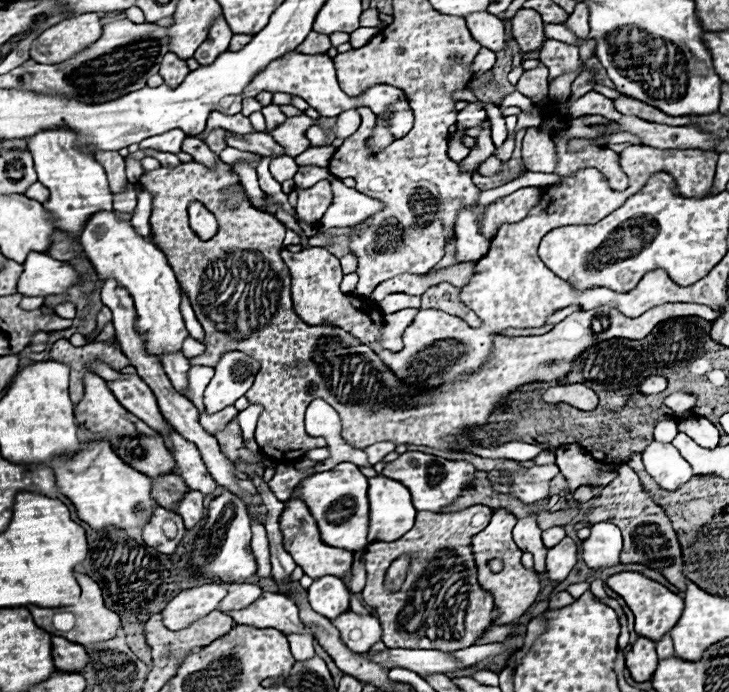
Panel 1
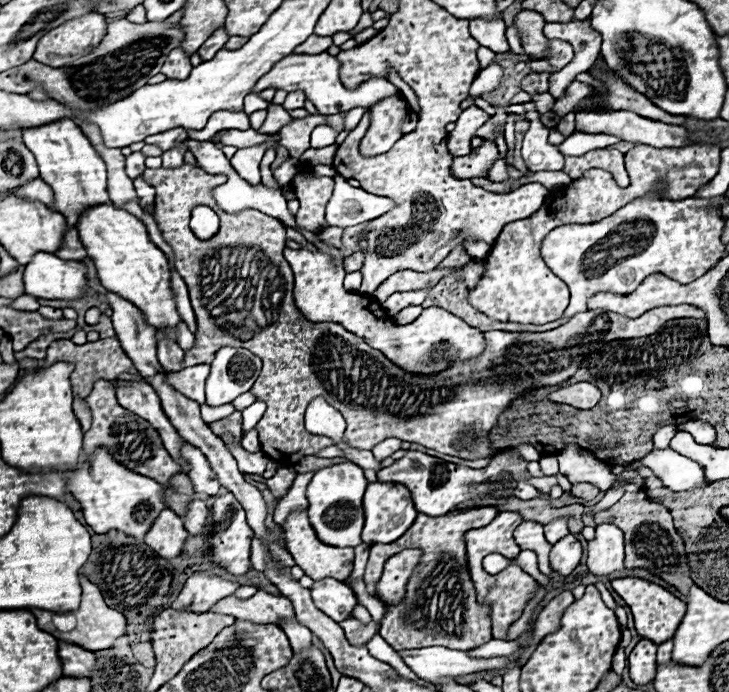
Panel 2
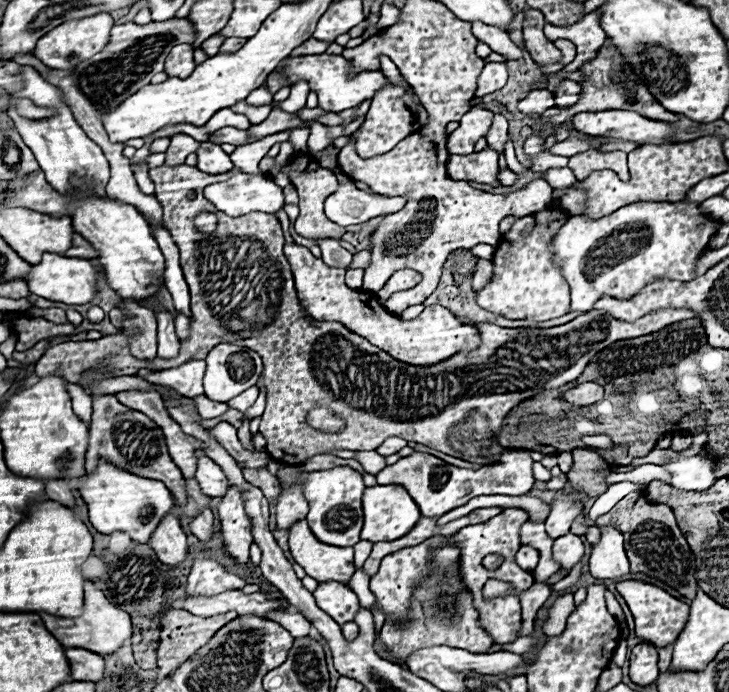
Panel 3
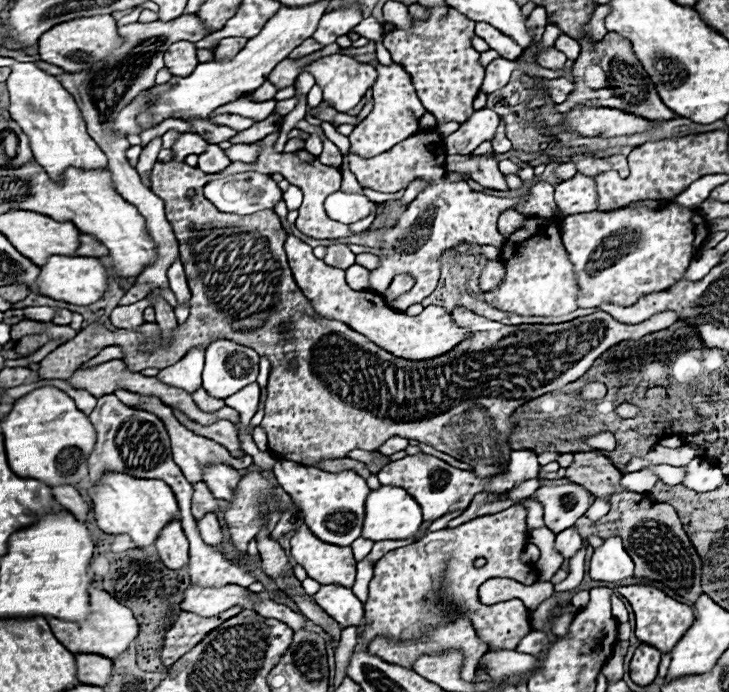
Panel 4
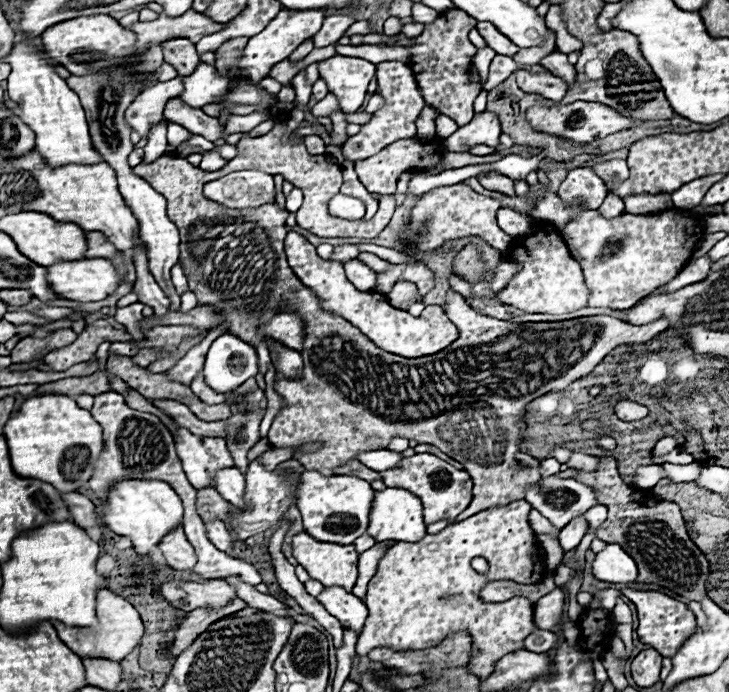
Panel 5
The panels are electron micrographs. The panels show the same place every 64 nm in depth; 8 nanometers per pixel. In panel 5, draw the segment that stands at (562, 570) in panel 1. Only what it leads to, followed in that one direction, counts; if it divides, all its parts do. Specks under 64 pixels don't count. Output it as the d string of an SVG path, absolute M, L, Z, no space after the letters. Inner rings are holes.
M584 516L574 518L574 522L570 522L568 526L564 526L564 528L560 530L560 534L558 534L560 548L562 548L564 552L574 550L574 548L580 544L580 540L582 540L586 528L588 528L588 522L584 520Z

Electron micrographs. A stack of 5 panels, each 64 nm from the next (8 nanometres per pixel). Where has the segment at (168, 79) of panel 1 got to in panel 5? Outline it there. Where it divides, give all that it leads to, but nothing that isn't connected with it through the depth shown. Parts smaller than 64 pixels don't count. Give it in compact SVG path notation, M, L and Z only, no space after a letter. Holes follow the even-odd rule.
M174 38L170 42L162 44L164 48L164 62L176 68L180 76L192 74L200 62L200 56L194 48L194 44L188 38Z

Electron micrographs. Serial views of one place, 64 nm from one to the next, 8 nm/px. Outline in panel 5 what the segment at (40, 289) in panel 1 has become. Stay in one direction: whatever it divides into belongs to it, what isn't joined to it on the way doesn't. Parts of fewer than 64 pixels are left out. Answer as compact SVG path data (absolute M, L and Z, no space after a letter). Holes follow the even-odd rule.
M104 258L60 260L48 270L48 284L58 298L74 302L98 302L114 292L120 276Z

